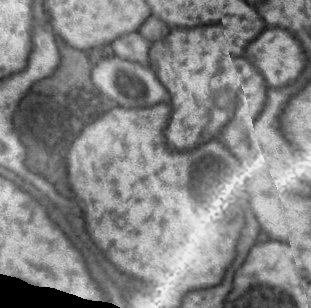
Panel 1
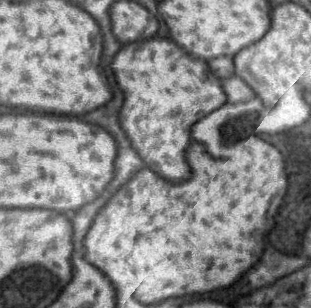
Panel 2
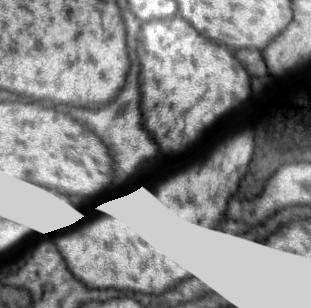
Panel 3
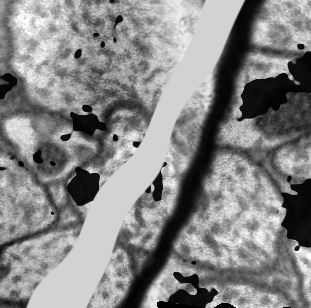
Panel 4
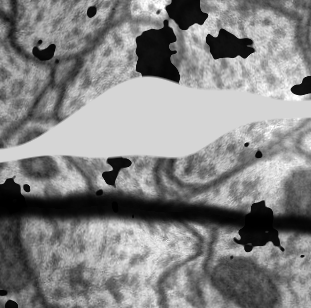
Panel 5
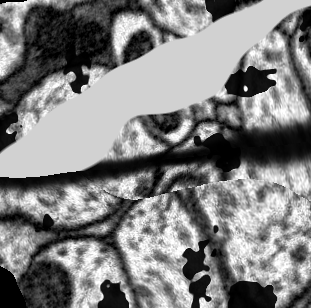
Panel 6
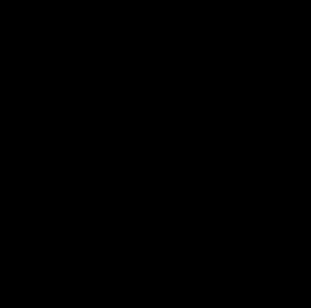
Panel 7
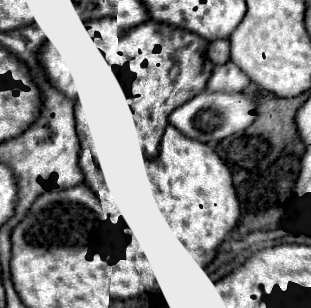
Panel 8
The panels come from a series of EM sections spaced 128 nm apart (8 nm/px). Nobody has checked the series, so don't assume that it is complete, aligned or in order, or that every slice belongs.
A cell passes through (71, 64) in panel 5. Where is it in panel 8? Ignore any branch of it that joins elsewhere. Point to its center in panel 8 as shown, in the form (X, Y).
(220, 51)

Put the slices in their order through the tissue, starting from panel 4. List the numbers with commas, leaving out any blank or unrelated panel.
4, 5, 2, 6, 3, 1, 8

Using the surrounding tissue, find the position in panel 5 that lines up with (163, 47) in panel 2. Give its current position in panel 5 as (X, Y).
(128, 29)

